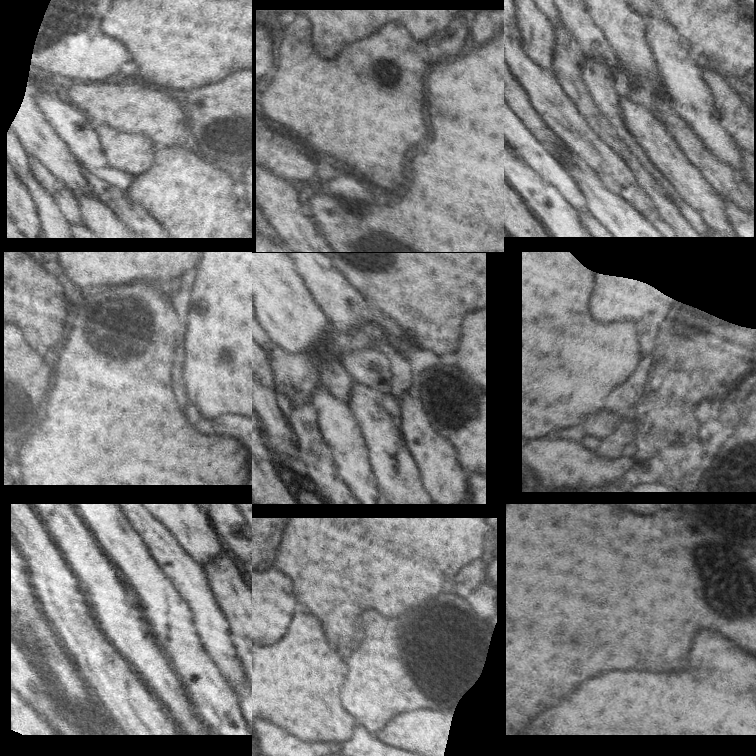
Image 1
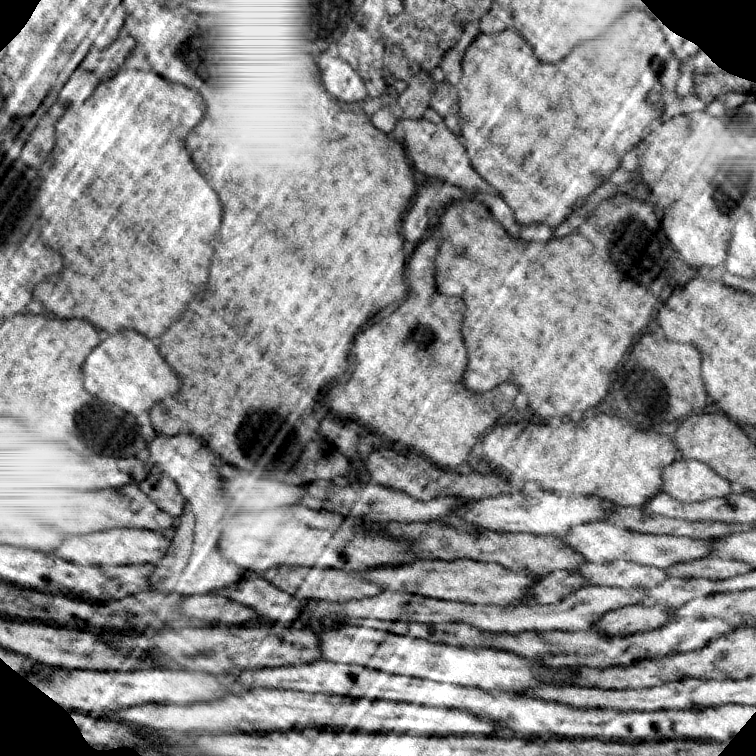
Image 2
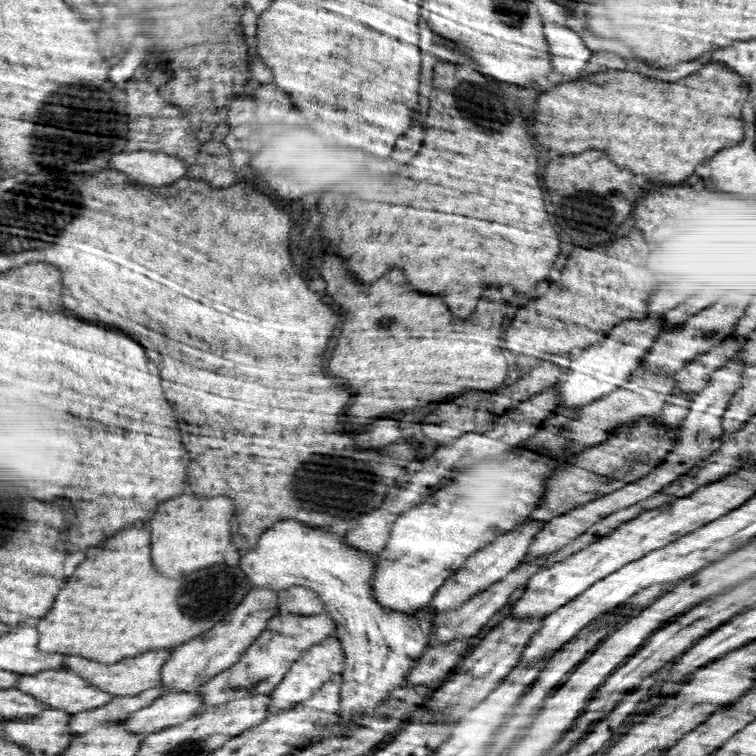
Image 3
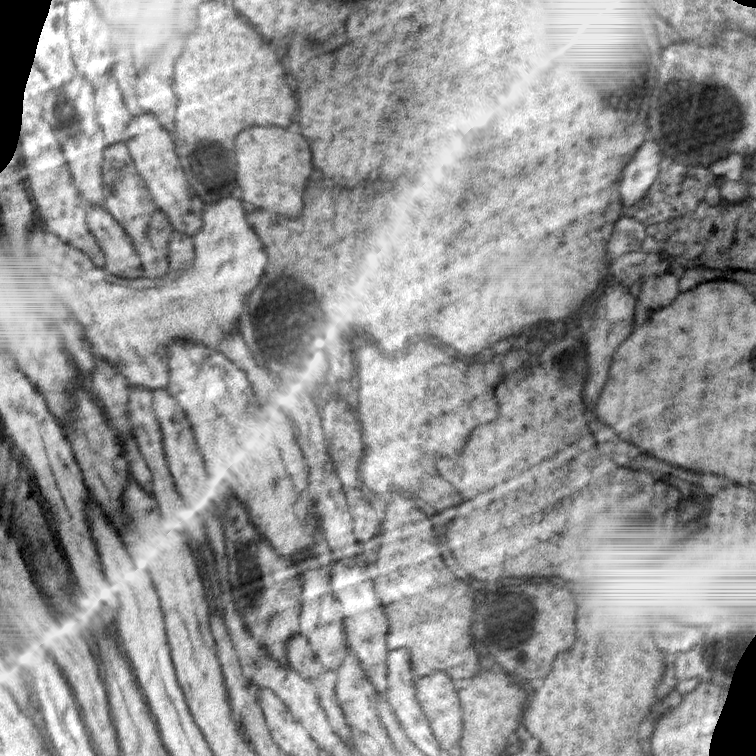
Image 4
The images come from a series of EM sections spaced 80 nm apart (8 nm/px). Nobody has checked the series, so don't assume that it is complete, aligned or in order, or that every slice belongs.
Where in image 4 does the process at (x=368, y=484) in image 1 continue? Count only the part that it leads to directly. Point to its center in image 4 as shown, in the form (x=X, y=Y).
(x=121, y=261)

